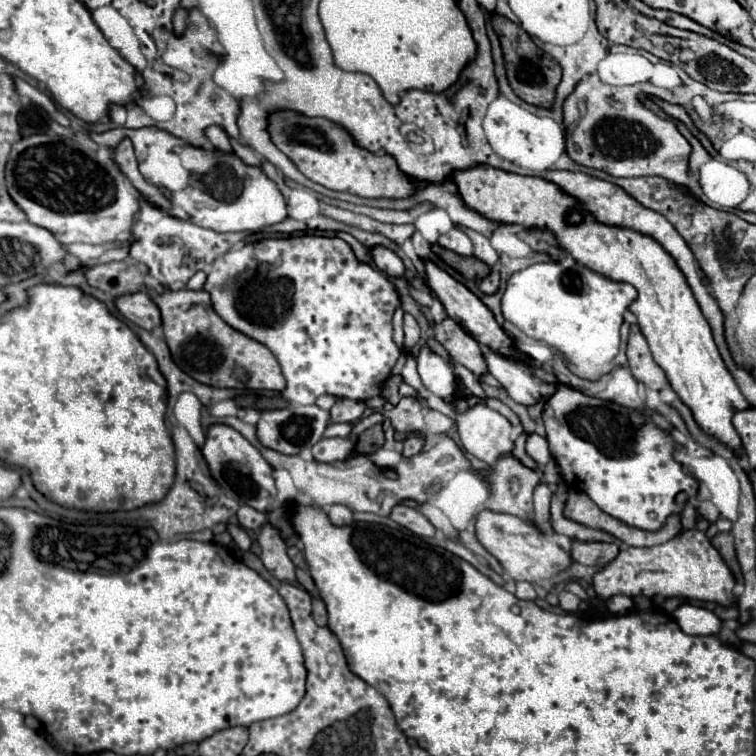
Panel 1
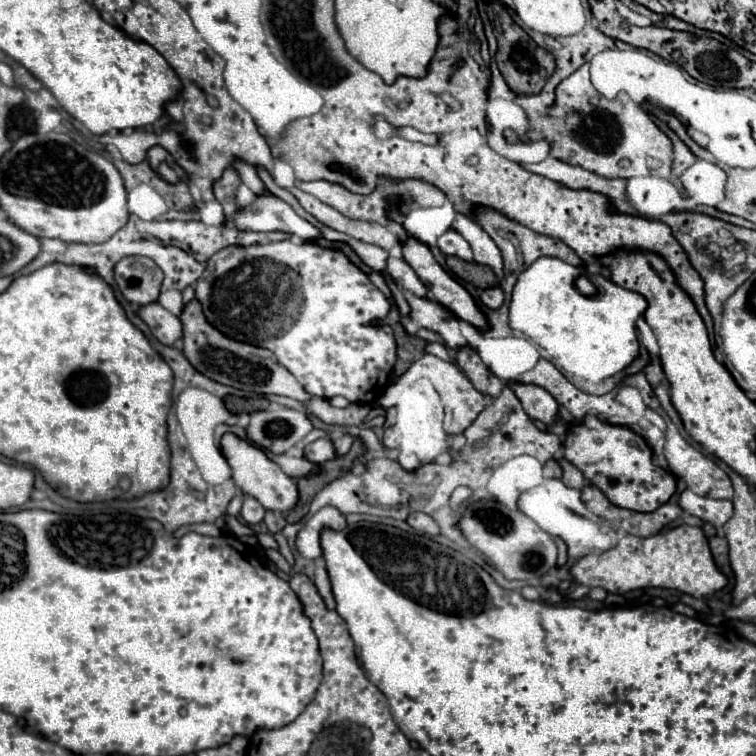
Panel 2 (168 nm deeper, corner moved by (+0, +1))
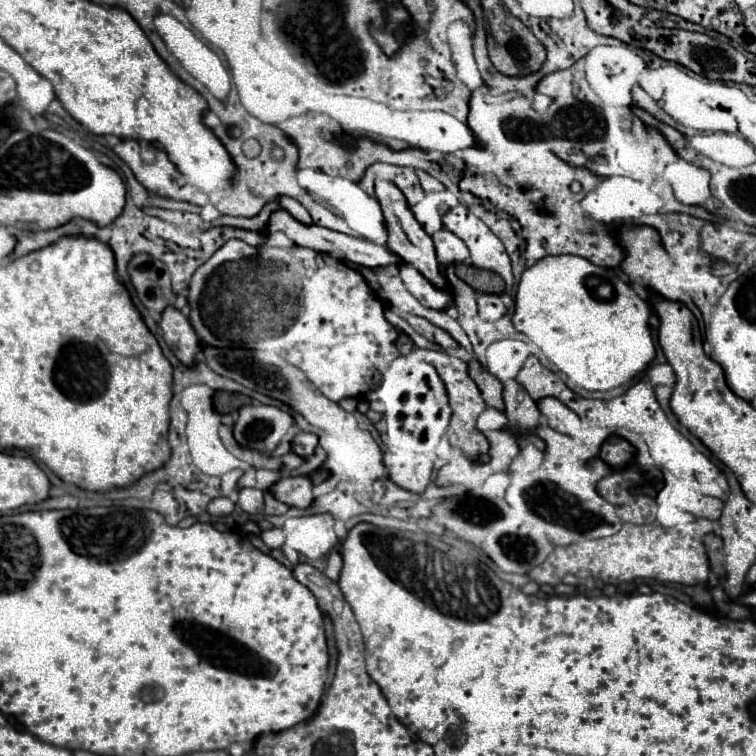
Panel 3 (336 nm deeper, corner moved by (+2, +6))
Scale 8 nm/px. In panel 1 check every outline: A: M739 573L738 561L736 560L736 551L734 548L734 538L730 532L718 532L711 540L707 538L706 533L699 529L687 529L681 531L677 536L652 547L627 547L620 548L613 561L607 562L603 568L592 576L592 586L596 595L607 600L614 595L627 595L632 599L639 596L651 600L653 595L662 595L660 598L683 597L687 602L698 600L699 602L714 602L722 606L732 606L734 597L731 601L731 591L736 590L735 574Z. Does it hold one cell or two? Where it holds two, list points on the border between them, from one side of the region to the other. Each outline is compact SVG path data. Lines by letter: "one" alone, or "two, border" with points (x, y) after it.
A: two, border (710, 540), (725, 563), (735, 573)

